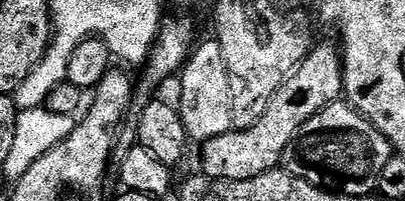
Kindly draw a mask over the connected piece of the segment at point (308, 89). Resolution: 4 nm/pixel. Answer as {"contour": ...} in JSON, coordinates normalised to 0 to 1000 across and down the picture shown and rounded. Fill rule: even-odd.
{"contour":[[[788,219],[763,254],[758,289],[751,294],[751,323],[704,408],[696,448],[686,448],[686,468],[662,512],[662,542],[652,552],[647,587],[627,607],[627,627],[588,637],[538,687],[519,687],[499,721],[491,751],[494,816],[504,831],[496,836],[501,871],[523,896],[605,896],[694,831],[701,756],[721,692],[741,662],[746,627],[756,627],[756,607],[765,607],[765,587],[775,587],[775,567],[785,567],[805,527],[832,512],[849,448],[849,303],[842,264],[832,244],[827,259],[810,219]]]}

